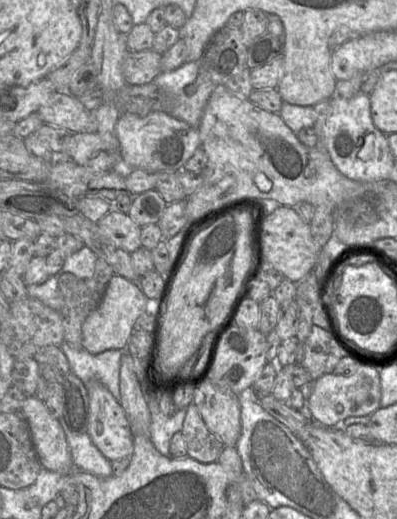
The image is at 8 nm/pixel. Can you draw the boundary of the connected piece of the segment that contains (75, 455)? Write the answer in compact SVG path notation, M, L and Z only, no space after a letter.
M63 416L59 418L59 422L68 442L72 468L101 478L112 476L111 462L93 444L88 432L82 434L72 432L64 422Z

